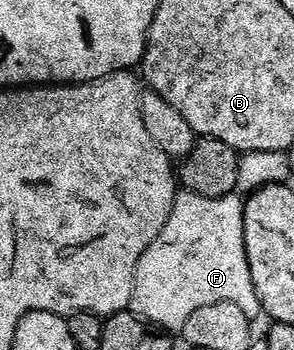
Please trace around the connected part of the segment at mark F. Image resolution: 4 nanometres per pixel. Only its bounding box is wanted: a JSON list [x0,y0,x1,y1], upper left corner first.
[131,190,263,333]

